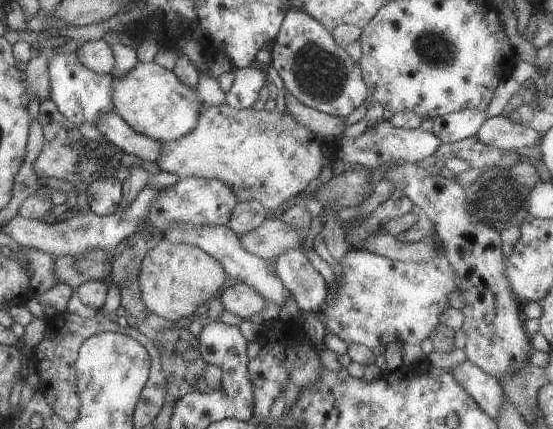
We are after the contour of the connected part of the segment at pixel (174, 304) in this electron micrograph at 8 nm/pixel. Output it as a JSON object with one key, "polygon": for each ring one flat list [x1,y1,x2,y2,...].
{"polygon":[[163,236,141,261,139,293,147,311,177,323,179,319,193,315,199,305,213,299,226,276,221,264,202,249,171,243]]}

